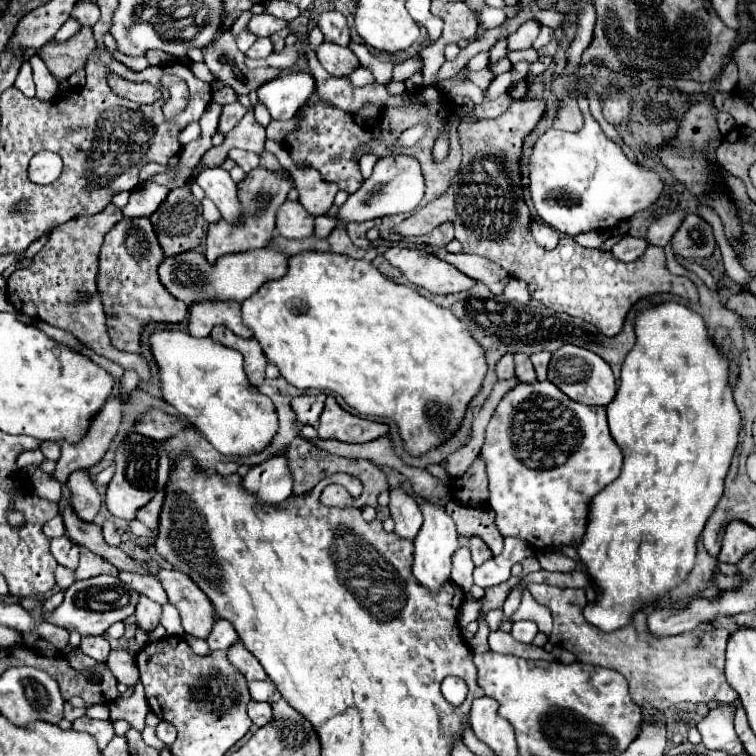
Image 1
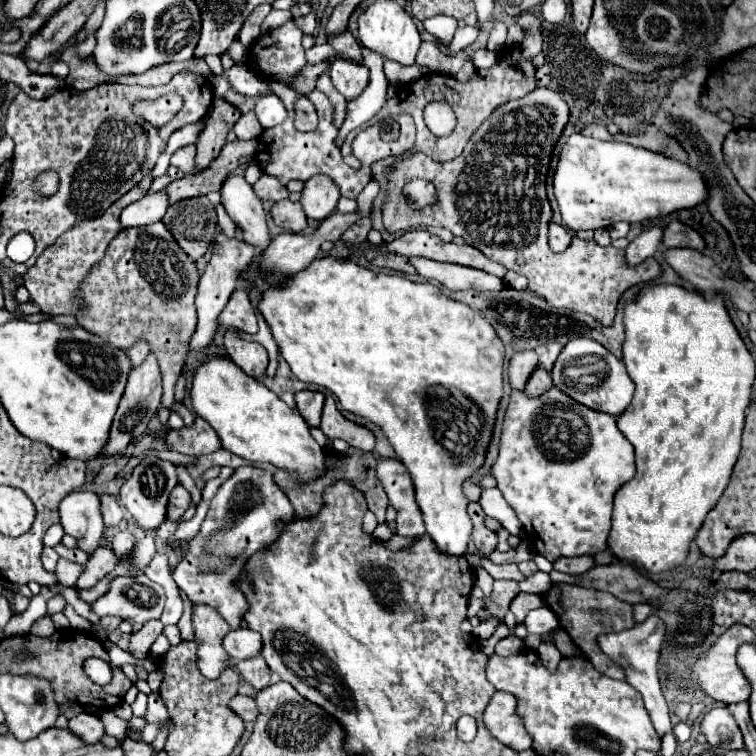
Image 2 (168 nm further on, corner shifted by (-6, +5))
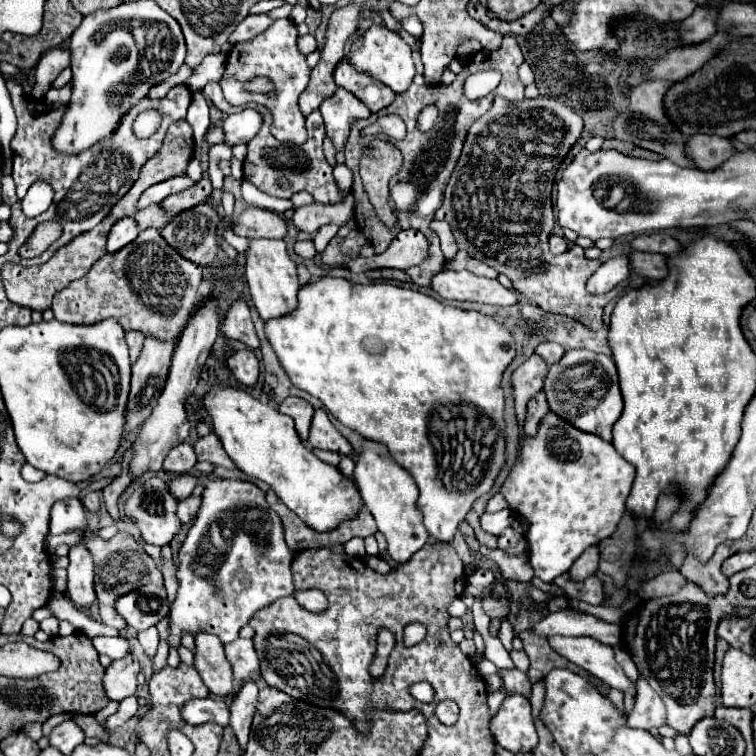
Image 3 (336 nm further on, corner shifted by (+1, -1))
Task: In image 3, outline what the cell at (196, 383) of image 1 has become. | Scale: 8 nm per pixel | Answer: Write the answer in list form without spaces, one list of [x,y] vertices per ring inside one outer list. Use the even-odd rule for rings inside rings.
[[[214,386],[204,398],[204,408],[212,416],[214,432],[224,444],[224,450],[234,464],[262,482],[266,482],[276,496],[312,530],[330,532],[336,530],[344,520],[356,518],[362,508],[362,498],[352,478],[310,452],[294,430],[290,416],[280,414],[270,404],[254,400],[250,394],[238,388]]]

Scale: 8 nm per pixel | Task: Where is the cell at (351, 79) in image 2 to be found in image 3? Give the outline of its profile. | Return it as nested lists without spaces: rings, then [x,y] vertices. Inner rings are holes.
[[[340,88],[332,98],[324,100],[324,104],[320,106],[320,112],[324,118],[326,134],[332,140],[334,148],[340,152],[344,150],[344,144],[348,140],[350,122],[370,116],[370,110],[358,98],[354,98],[354,94],[348,94],[346,90],[340,90]]]

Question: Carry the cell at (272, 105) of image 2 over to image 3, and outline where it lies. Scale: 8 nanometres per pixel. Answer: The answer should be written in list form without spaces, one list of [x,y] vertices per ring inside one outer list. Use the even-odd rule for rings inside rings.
[[[244,108],[236,114],[230,114],[222,124],[224,144],[228,146],[248,144],[256,136],[260,126],[262,126],[262,116],[252,108]]]

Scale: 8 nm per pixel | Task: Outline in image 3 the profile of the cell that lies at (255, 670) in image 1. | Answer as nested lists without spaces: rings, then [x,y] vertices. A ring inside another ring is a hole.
[[[248,682],[240,688],[238,696],[234,698],[234,702],[230,706],[230,726],[238,738],[242,754],[246,750],[250,724],[252,724],[252,718],[256,712],[256,698],[258,698],[258,686],[256,686],[256,682]]]

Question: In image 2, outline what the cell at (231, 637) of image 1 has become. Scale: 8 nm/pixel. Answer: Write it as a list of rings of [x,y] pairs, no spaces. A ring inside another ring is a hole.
[[[237,628],[237,630],[231,630],[225,636],[223,648],[235,660],[245,660],[245,658],[251,658],[251,656],[259,654],[261,636],[257,632],[253,632],[253,630],[249,630],[249,628]]]

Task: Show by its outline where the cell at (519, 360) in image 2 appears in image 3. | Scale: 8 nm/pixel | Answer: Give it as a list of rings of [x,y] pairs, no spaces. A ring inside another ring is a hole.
[[[532,354],[512,374],[518,426],[524,426],[524,422],[526,422],[526,406],[528,406],[530,398],[534,398],[534,394],[538,394],[544,388],[546,374],[548,374],[548,366],[546,366],[546,362],[542,362],[542,358],[538,354]]]

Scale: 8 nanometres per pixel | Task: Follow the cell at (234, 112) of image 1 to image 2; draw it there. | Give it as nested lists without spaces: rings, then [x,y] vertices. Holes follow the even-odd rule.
[[[215,98],[207,116],[205,116],[205,128],[197,142],[197,166],[195,170],[203,170],[209,166],[209,162],[219,154],[221,146],[225,144],[227,134],[233,130],[233,124],[239,120],[241,112],[237,106],[223,98]]]

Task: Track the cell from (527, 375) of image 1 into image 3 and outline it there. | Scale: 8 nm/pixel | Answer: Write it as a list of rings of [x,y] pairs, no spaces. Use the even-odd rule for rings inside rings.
[[[544,392],[536,394],[530,404],[528,404],[528,418],[526,418],[526,426],[524,426],[524,432],[526,436],[534,436],[536,430],[538,430],[538,422],[550,412],[548,408],[548,402],[546,402],[546,396]]]

